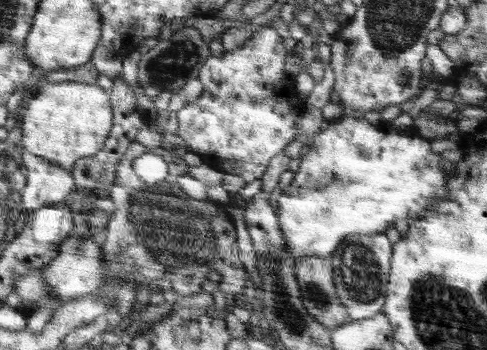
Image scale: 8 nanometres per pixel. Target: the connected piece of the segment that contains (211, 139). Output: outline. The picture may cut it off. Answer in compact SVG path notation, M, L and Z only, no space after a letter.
M260 27L243 45L224 50L220 57L210 54L198 73L203 93L195 101L187 101L175 115L179 120L178 136L185 141L189 152L200 155L203 163L210 163L217 171L233 173L251 183L261 176L271 159L283 152L298 133L303 101L298 97L294 78L285 74L286 49L283 37L275 27Z

